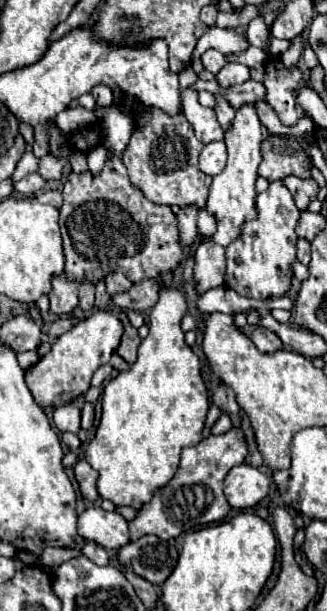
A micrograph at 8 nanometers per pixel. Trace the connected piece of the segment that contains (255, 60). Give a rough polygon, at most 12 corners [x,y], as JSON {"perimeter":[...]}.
{"perimeter":[[250,46],[241,55],[227,55],[229,62],[239,62],[263,69],[267,55]]}

